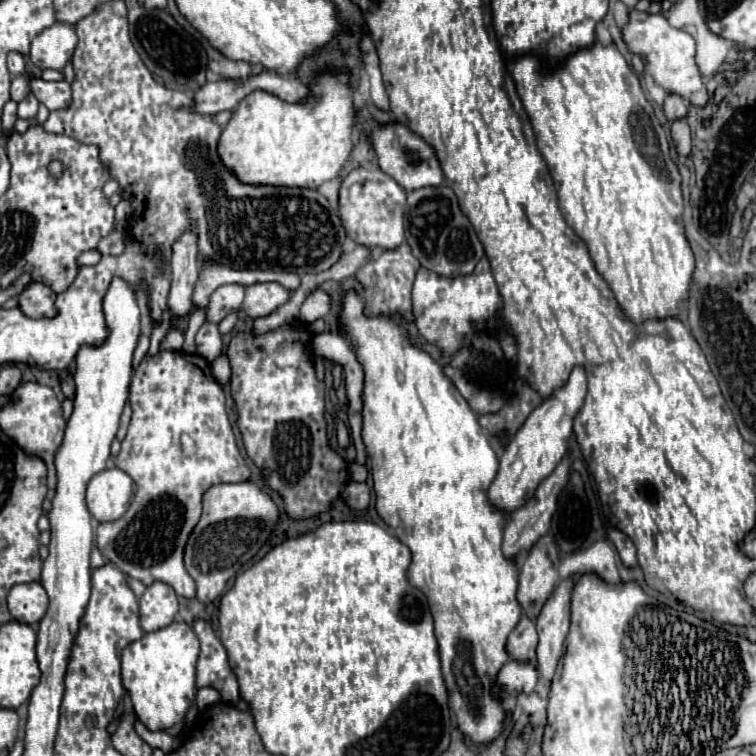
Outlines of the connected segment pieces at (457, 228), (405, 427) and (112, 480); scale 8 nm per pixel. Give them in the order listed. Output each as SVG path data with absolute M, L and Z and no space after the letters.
M447 184L409 192L403 222L405 222L405 238L413 250L413 256L421 262L423 268L439 276L445 278L467 276L475 270L477 262L483 256L483 246L479 244L479 238L471 222L461 212L455 192Z
M347 292L347 296L343 298L343 312L341 312L341 326L347 332L347 338L353 344L353 350L357 354L357 360L363 364L365 370L365 390L363 390L363 444L367 448L367 456L371 460L371 476L373 476L373 490L377 494L377 512L383 518L383 522L393 528L395 536L411 550L411 566L407 570L407 578L409 582L419 588L429 602L429 610L431 616L435 620L435 638L437 638L437 650L439 650L439 660L441 660L441 672L449 690L449 708L455 712L457 718L457 726L461 730L461 734L475 746L479 744L487 744L491 740L495 740L497 736L501 736L503 732L503 722L507 716L507 710L503 708L503 700L495 698L491 694L493 684L497 680L497 674L501 670L501 666L509 660L509 652L505 650L507 644L507 636L511 634L511 630L517 626L517 622L521 620L523 608L517 602L517 558L505 558L501 552L501 542L503 542L503 530L507 524L507 516L503 510L495 510L495 506L489 502L487 498L487 490L489 484L493 482L497 468L499 468L499 460L497 454L489 442L487 432L483 432L479 428L477 416L471 410L469 402L457 392L457 388L453 386L453 382L443 374L443 366L437 364L427 352L413 348L407 340L405 330L395 324L393 320L389 320L387 316L377 316L377 318L367 318L363 314L363 296L359 292Z
M119 468L95 474L87 486L87 508L99 520L117 520L127 510L133 494L133 480Z

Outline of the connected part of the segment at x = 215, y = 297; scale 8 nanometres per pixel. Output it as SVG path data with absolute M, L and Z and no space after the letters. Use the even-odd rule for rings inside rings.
M227 284L219 286L211 296L209 296L209 310L219 310L219 322L241 308L243 302L243 286L239 284Z

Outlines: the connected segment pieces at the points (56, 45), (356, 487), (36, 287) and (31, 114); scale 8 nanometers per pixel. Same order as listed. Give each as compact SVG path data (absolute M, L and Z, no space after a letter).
M55 22L53 26L45 28L31 40L29 58L39 68L55 68L61 70L73 56L77 46L75 28L69 24Z
M361 482L351 484L351 486L345 488L345 492L343 492L343 500L349 502L349 508L351 508L351 510L365 510L365 508L369 506L369 500L371 500L369 486L367 486L367 484L361 484Z
M31 282L19 296L17 304L19 310L29 318L43 318L43 316L55 316L55 298L57 294L47 288L47 284Z
M29 94L25 100L19 102L19 118L35 118L37 114L37 108L39 108L39 102L33 94Z

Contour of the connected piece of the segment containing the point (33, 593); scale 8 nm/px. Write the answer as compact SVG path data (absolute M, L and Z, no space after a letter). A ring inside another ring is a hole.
M39 582L29 584L15 584L7 594L9 612L21 624L35 624L47 612L47 592Z

